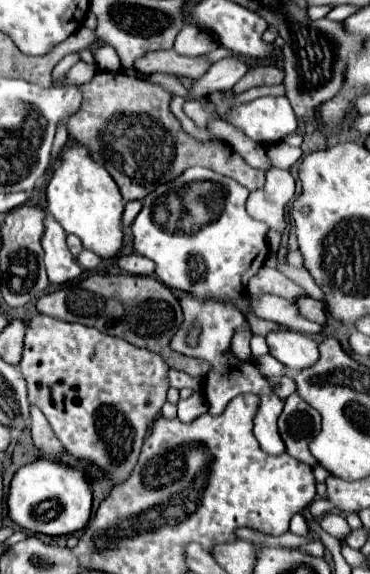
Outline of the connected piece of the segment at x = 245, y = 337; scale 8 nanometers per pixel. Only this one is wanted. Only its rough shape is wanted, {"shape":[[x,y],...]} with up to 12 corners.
{"shape":[[248,326],[232,338],[232,351],[242,361],[253,360]]}

